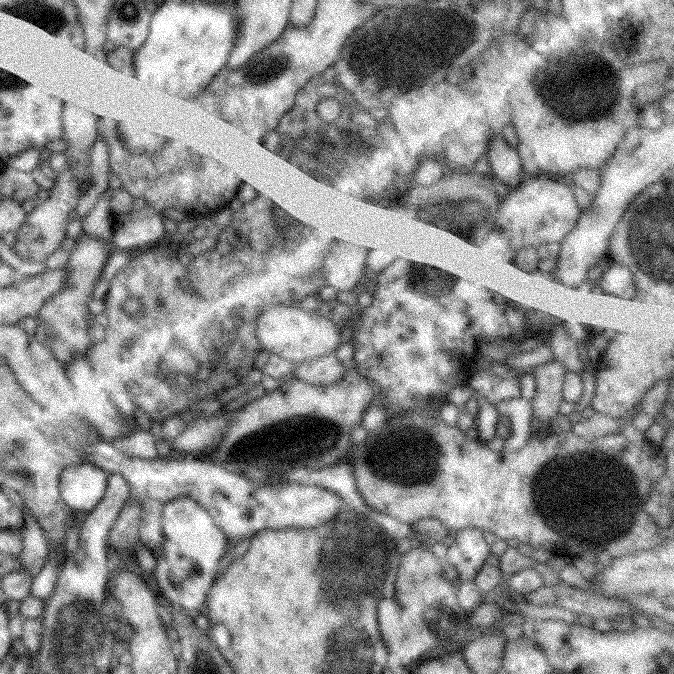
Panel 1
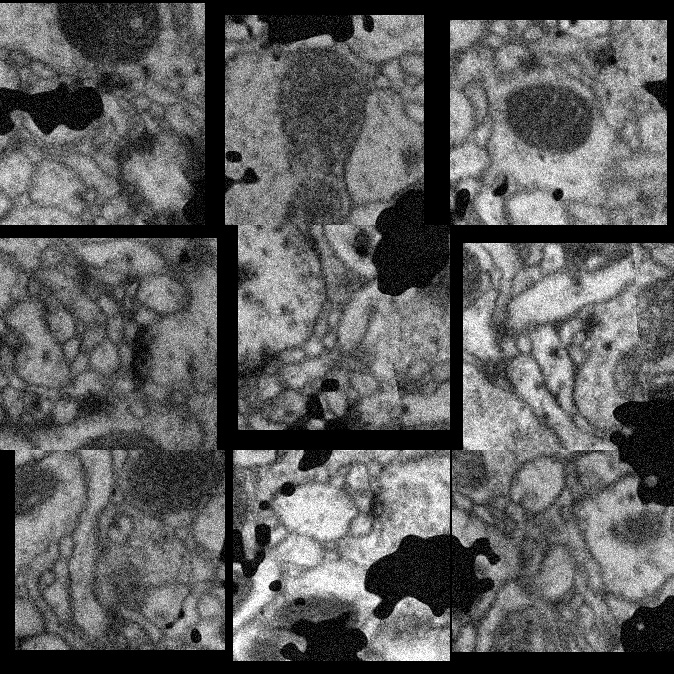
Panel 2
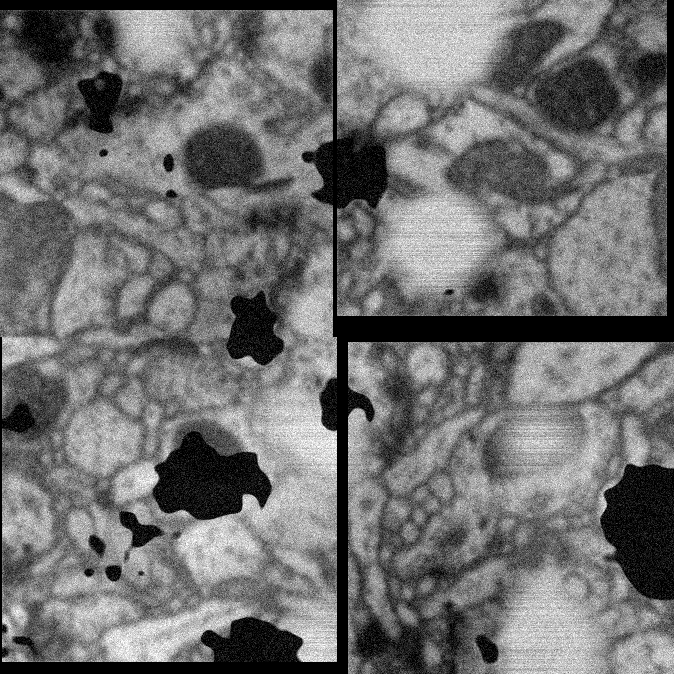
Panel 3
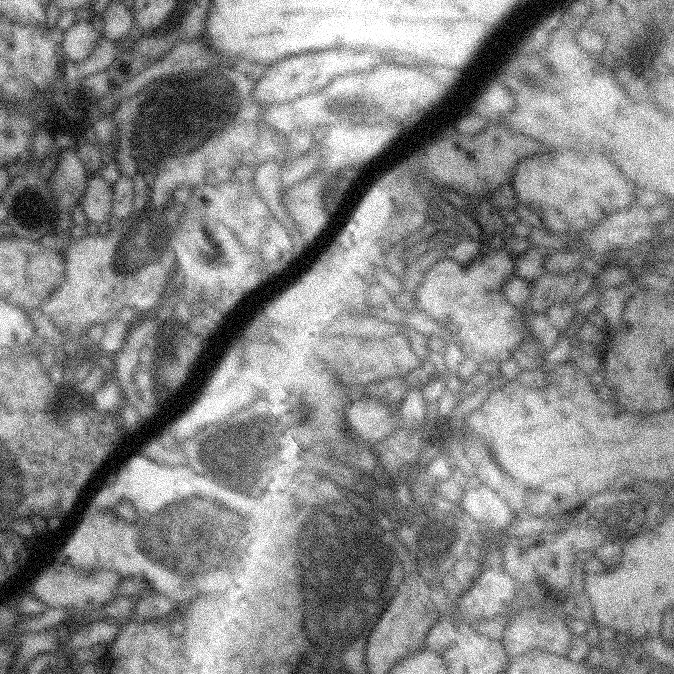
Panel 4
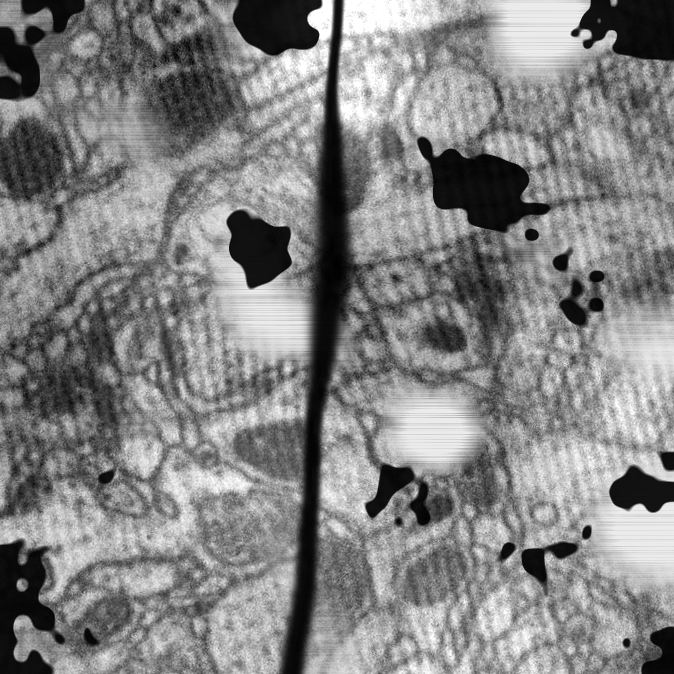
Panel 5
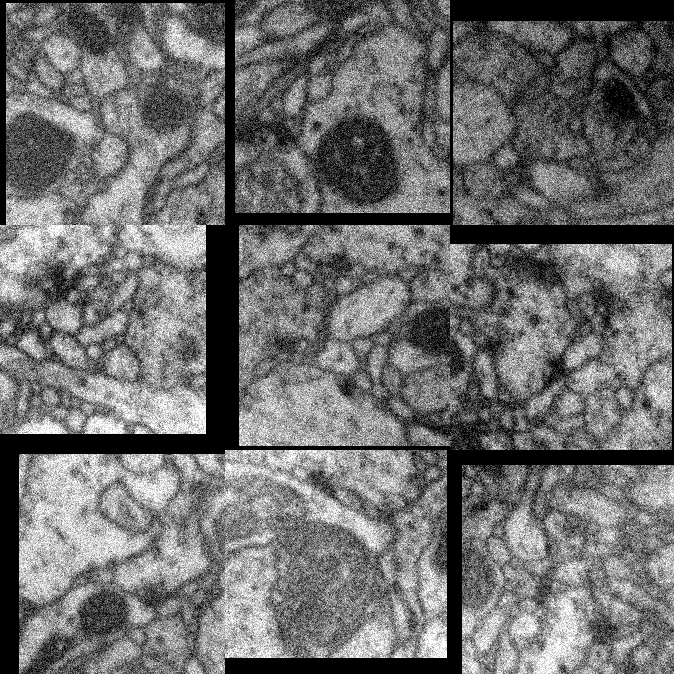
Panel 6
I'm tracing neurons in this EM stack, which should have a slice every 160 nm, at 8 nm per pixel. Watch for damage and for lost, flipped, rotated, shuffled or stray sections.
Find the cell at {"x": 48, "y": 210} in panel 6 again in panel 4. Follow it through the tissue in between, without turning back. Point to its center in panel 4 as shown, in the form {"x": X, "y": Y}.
{"x": 16, "y": 271}

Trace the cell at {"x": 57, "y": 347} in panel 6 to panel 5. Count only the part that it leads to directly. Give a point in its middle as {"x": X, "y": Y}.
{"x": 149, "y": 397}

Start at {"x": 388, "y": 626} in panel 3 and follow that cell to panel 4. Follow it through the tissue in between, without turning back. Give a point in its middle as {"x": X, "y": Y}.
{"x": 67, "y": 184}

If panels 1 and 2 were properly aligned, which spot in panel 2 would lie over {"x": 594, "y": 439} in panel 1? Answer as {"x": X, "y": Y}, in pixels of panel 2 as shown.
{"x": 129, "y": 418}

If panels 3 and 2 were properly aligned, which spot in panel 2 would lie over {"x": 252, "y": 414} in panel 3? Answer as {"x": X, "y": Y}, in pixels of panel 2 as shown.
{"x": 596, "y": 87}

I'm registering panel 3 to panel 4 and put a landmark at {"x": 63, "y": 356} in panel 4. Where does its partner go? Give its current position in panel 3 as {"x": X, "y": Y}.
{"x": 369, "y": 659}

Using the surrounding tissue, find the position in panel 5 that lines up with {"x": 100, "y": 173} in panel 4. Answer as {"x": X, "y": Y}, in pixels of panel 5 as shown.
{"x": 96, "y": 134}

